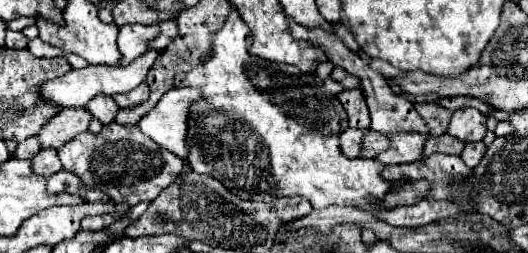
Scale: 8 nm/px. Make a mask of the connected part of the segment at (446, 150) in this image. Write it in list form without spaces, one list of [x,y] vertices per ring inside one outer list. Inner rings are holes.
[[[444,134],[444,136],[440,136],[440,138],[430,138],[430,140],[426,142],[424,154],[430,156],[430,154],[434,154],[434,152],[442,152],[442,154],[460,156],[462,150],[464,150],[464,146],[466,146],[466,144],[464,144],[462,140],[450,136],[450,134]]]

